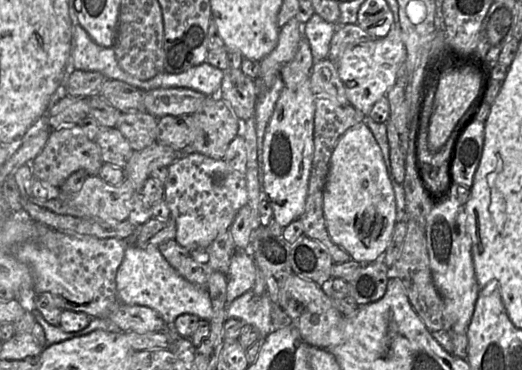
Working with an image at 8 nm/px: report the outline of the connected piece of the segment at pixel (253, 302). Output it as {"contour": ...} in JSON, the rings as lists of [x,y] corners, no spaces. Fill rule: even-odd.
{"contour":[[[249,290],[228,305],[227,319],[239,319],[244,324],[253,326],[258,331],[259,337],[264,339],[273,330],[271,311],[272,302],[267,293],[255,295]]]}

